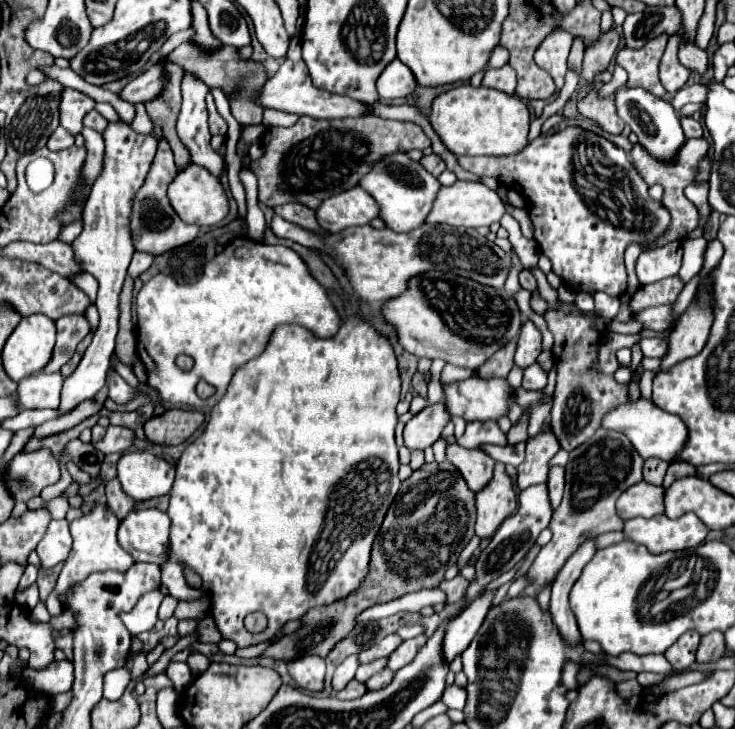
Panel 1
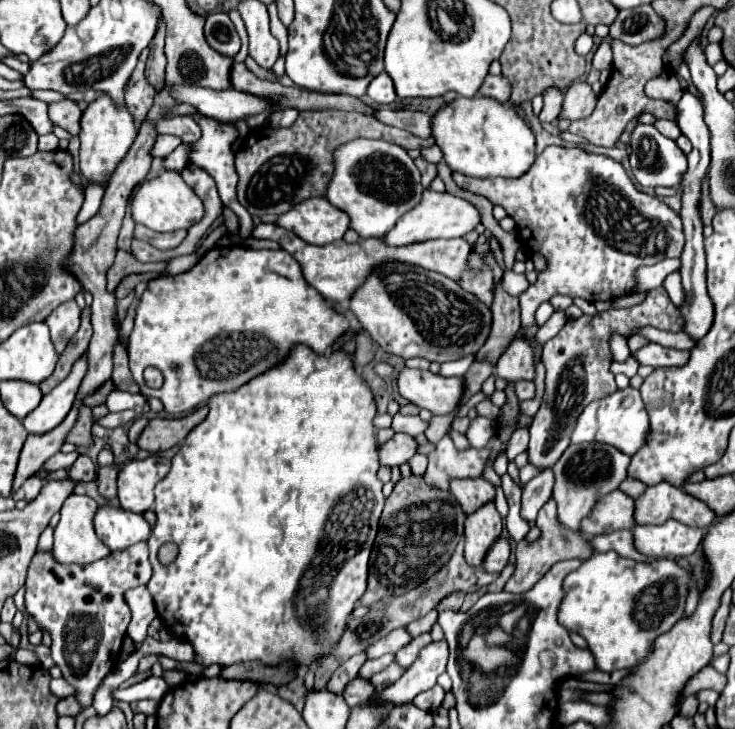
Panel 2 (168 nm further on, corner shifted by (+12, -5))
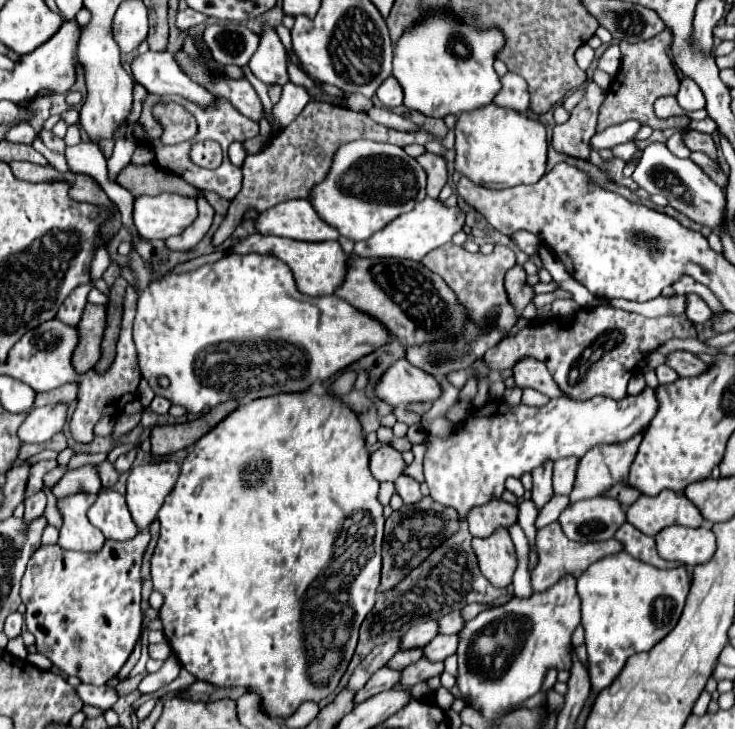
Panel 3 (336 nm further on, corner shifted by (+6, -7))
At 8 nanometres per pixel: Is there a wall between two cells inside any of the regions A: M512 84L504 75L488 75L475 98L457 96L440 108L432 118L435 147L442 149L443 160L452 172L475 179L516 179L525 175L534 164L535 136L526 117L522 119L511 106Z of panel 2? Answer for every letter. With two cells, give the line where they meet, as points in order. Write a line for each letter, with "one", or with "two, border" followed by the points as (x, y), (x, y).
A: two, border (478, 94), (494, 99), (509, 103)

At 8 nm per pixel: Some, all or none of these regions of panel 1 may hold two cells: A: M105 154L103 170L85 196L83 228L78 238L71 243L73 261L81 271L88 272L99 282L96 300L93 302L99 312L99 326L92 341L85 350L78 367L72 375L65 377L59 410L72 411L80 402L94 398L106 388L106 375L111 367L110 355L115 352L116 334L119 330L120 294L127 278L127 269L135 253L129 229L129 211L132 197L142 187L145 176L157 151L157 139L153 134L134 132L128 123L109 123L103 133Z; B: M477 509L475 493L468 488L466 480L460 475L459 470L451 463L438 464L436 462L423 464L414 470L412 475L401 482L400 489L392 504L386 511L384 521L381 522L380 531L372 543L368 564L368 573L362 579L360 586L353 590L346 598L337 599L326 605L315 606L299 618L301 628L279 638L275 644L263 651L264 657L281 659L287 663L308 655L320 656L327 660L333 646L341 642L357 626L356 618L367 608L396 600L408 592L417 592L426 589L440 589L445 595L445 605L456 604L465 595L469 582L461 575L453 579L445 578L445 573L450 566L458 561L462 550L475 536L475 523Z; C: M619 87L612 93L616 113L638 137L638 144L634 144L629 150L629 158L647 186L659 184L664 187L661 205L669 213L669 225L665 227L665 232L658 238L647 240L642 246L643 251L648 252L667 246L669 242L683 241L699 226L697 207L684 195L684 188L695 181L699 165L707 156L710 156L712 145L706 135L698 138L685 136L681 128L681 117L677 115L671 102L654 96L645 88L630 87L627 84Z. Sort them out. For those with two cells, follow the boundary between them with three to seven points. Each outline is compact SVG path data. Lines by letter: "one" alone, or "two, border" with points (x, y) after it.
A: one
B: one
C: two, border (687, 138), (679, 146), (669, 162), (656, 158), (638, 143)

